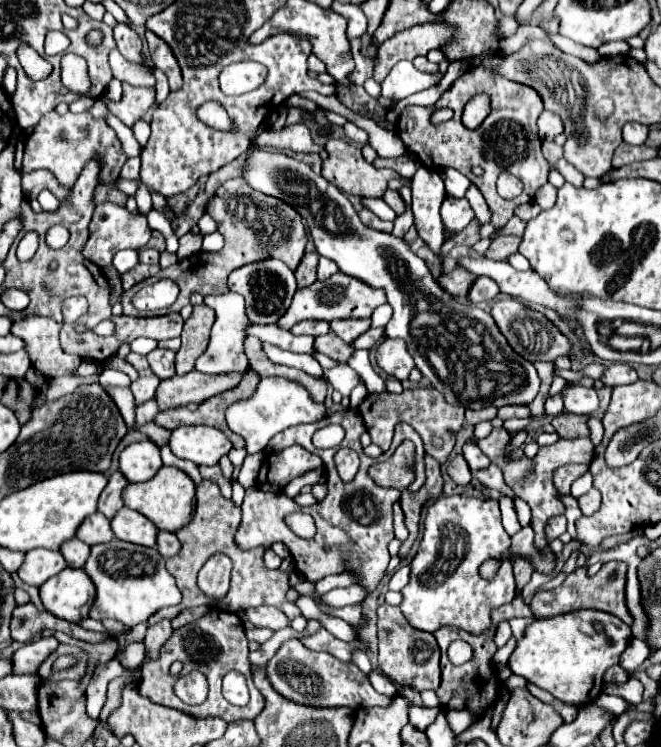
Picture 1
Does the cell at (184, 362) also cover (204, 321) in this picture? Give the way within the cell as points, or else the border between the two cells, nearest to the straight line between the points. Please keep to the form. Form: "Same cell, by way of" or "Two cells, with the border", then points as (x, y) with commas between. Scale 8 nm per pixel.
Same cell, by way of (196, 343)

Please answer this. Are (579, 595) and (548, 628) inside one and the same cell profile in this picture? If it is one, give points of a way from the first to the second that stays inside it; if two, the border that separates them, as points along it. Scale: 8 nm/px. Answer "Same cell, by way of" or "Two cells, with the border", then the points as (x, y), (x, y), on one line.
Two cells, with the border (536, 620), (551, 618), (558, 614), (570, 613), (571, 611), (592, 609), (614, 615), (630, 626)

